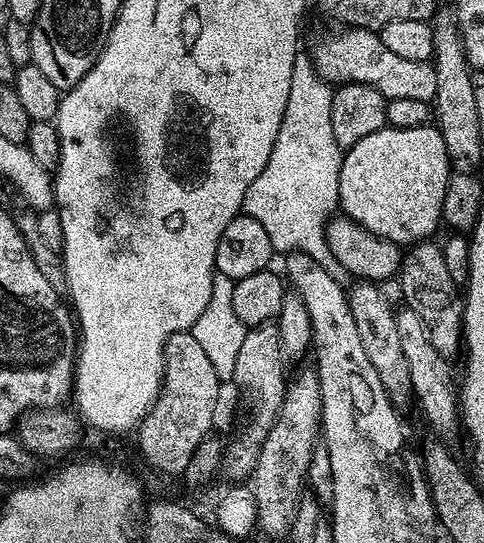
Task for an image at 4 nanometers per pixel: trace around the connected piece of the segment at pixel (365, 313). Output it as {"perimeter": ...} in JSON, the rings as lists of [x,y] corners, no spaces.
{"perimeter":[[[357,281],[352,285],[354,287],[347,291],[349,312],[355,321],[355,329],[359,332],[363,353],[367,353],[375,373],[379,373],[379,381],[383,389],[387,389],[390,404],[402,405],[401,403],[410,402],[413,399],[411,372],[407,369],[407,357],[403,357],[403,344],[399,338],[399,328],[395,325],[397,316],[394,306],[376,282]]]}

